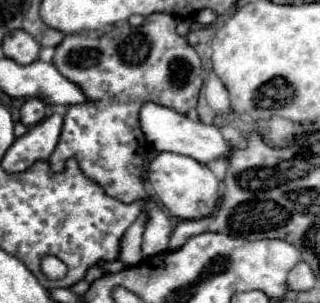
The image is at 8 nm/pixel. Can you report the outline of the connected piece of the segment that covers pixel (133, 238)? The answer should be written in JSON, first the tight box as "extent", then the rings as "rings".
{"extent":[119,210,149,266],"rings":[[[143,210],[133,223],[133,226],[125,232],[123,240],[121,240],[119,260],[125,262],[125,264],[129,264],[129,266],[136,265],[142,261],[141,243],[147,218],[149,218],[149,216],[147,216],[147,210]]]}

